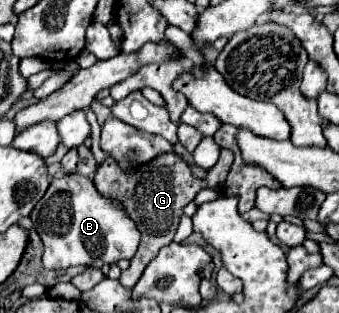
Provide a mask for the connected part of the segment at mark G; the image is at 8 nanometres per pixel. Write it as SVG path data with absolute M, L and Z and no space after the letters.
M221 150L219 162L213 166L213 170L207 170L207 178L205 180L199 180L199 178L195 178L191 174L189 166L179 158L179 154L157 156L155 162L137 168L135 174L121 172L121 168L117 168L115 160L111 160L109 156L105 158L105 162L97 168L93 184L95 184L95 188L99 190L101 196L121 202L125 212L127 212L127 216L137 224L137 230L141 232L139 250L131 258L131 266L125 272L121 272L121 278L119 278L119 282L125 288L133 288L137 284L137 280L141 278L145 266L149 264L151 256L157 254L159 248L163 248L163 246L173 242L173 234L175 234L175 230L179 226L179 218L183 216L183 208L189 202L193 202L197 192L201 188L213 188L217 192L221 192L231 164L233 164L233 152Z

